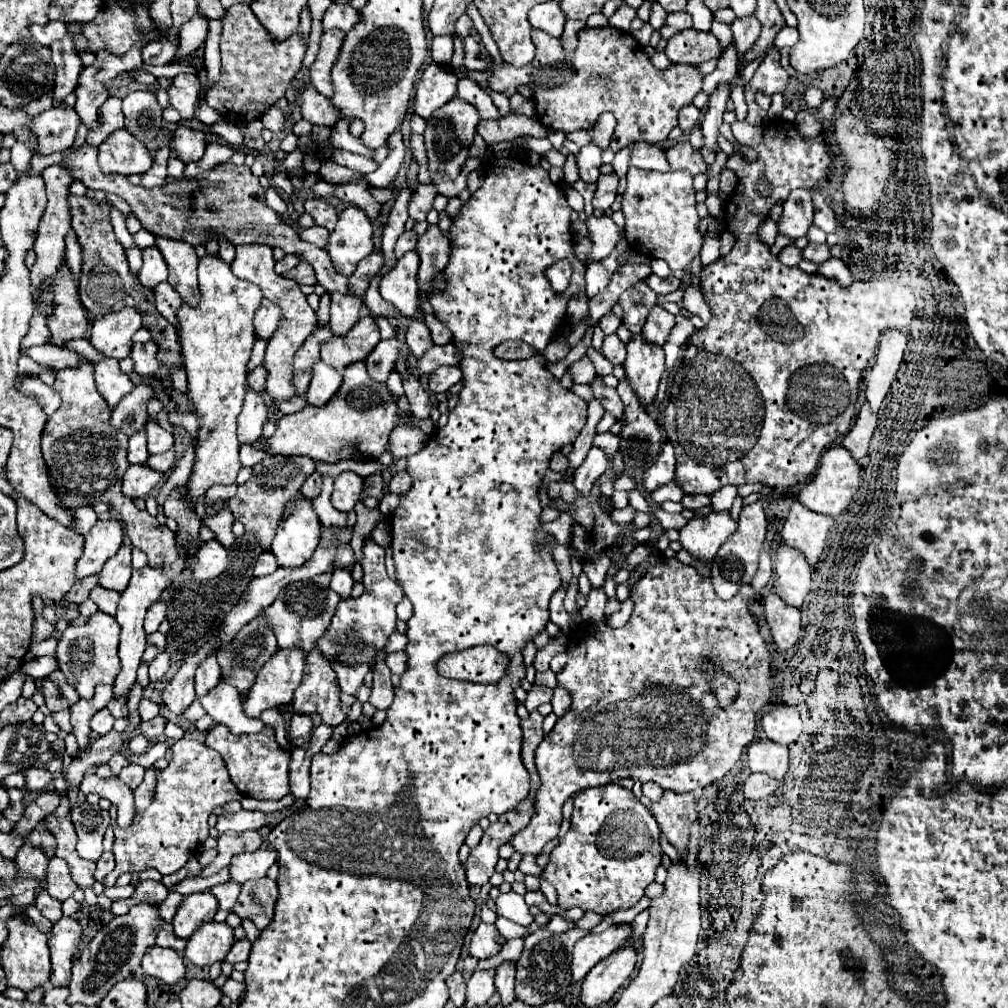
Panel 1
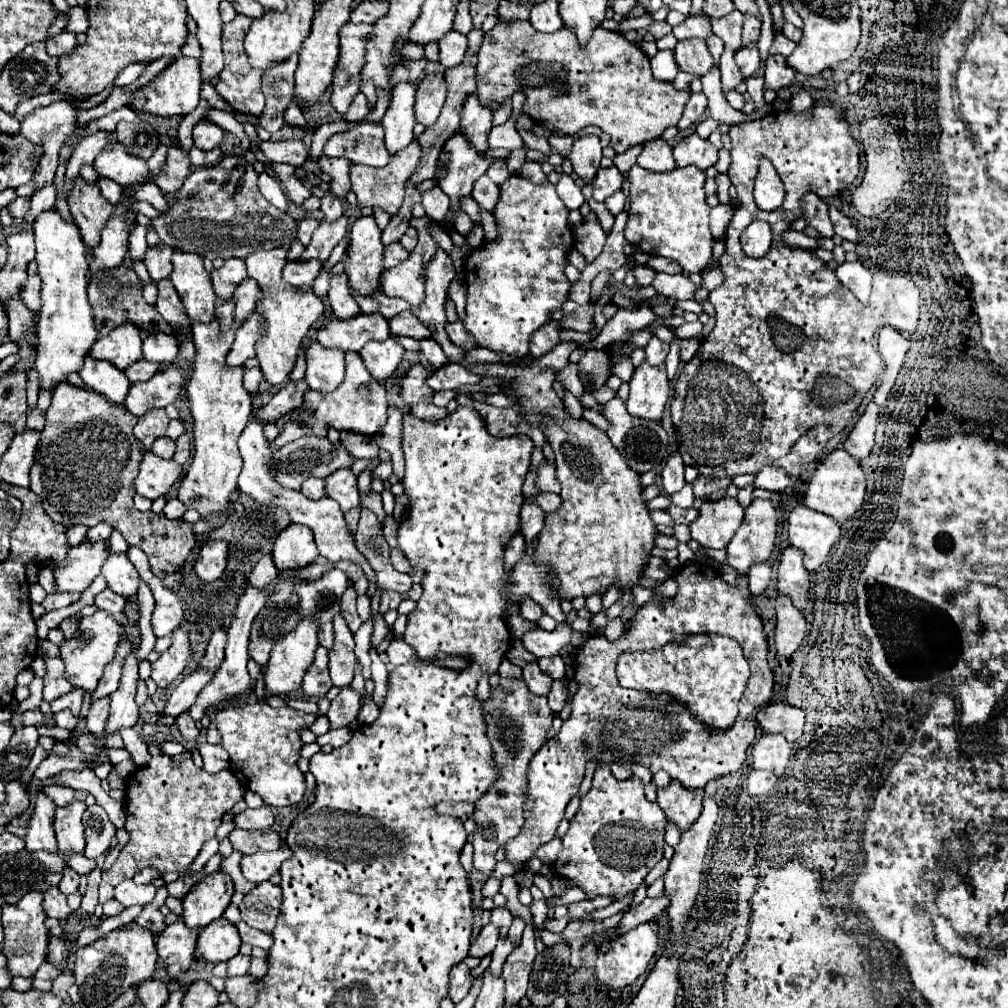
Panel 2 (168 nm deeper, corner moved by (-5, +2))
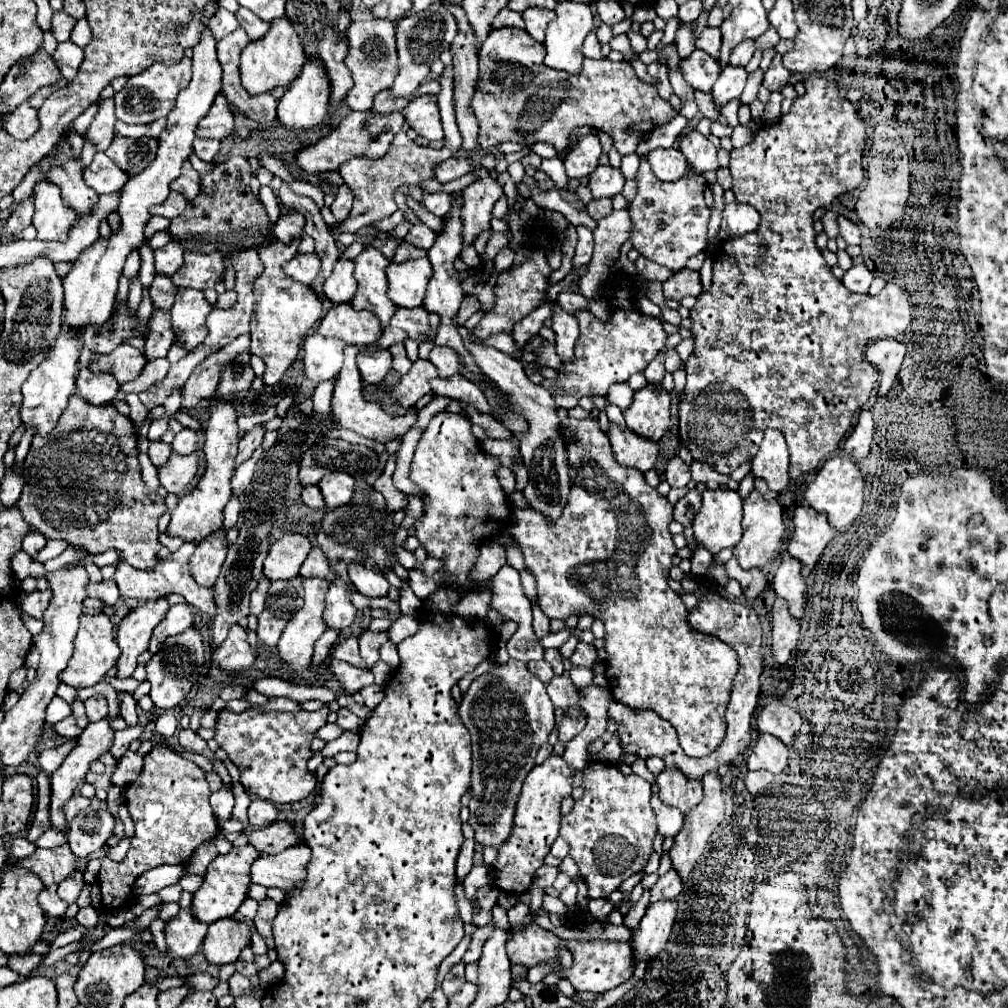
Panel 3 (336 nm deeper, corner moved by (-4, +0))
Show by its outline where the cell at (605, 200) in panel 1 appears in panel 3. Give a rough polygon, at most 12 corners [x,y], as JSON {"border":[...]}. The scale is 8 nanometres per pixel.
{"border":[[599,165],[589,175],[595,199],[623,191],[625,177],[611,165]]}

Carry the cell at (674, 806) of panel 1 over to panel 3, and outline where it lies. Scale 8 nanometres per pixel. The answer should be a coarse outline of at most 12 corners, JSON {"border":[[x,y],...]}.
{"border":[[675,767],[655,777],[659,799],[693,809],[693,779]]}

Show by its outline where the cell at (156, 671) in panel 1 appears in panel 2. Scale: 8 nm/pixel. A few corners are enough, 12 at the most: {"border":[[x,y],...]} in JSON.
{"border":[[174,631],[174,643],[152,663],[152,679],[168,687],[190,657],[188,635]]}

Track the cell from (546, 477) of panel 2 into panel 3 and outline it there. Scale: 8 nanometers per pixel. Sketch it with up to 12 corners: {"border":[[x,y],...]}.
{"border":[[459,333],[509,411],[527,421],[515,433],[531,509],[555,523],[565,509],[567,445],[551,393],[521,363]]}

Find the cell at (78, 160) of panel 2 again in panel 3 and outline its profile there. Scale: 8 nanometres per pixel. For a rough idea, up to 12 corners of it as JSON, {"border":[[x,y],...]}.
{"border":[[99,99],[87,141],[105,151],[113,141],[113,99]]}

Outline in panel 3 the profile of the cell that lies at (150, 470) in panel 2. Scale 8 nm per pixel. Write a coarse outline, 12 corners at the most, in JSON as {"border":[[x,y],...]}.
{"border":[[171,453],[157,469],[169,493],[181,493],[197,475],[199,455]]}

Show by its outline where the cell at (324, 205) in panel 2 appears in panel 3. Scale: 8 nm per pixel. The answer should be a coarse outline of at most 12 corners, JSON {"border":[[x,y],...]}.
{"border":[[341,185],[331,205],[335,219],[345,221],[353,203],[353,189]]}

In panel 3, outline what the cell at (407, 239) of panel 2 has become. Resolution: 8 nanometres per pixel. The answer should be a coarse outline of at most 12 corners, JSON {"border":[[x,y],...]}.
{"border":[[425,223],[413,225],[407,243],[421,249],[433,247],[435,231]]}

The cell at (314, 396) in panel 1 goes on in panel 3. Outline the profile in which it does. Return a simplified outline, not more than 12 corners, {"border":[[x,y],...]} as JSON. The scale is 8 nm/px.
{"border":[[305,339],[305,373],[333,379],[343,365],[341,339]]}

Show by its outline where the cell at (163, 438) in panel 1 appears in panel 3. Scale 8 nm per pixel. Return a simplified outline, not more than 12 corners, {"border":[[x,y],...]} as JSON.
{"border":[[161,441],[149,445],[149,459],[155,467],[165,465],[171,445]]}

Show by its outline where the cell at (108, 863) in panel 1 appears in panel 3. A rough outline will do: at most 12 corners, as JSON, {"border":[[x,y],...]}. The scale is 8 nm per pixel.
{"border":[[83,907],[77,913],[79,925],[89,931],[97,927],[95,907]]}

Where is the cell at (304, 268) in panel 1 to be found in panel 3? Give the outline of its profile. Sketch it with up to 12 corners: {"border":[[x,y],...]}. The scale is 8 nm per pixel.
{"border":[[299,253],[283,269],[295,281],[311,285],[321,269],[315,253]]}

